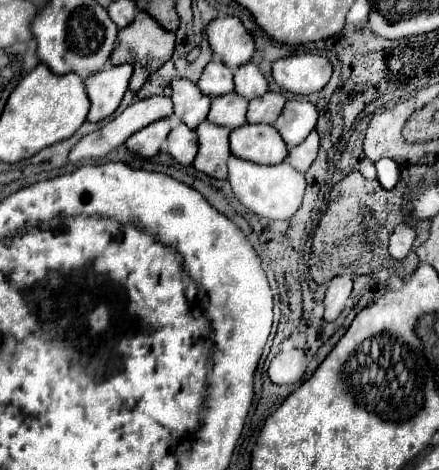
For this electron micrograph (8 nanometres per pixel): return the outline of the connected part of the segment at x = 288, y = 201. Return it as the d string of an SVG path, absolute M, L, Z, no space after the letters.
M230 155L228 181L232 185L234 195L244 207L254 211L256 215L270 217L270 219L290 219L298 211L302 203L302 195L306 191L304 175L296 171L294 167L290 167L290 163L286 161L278 165L258 165L258 163L250 163L246 159Z

